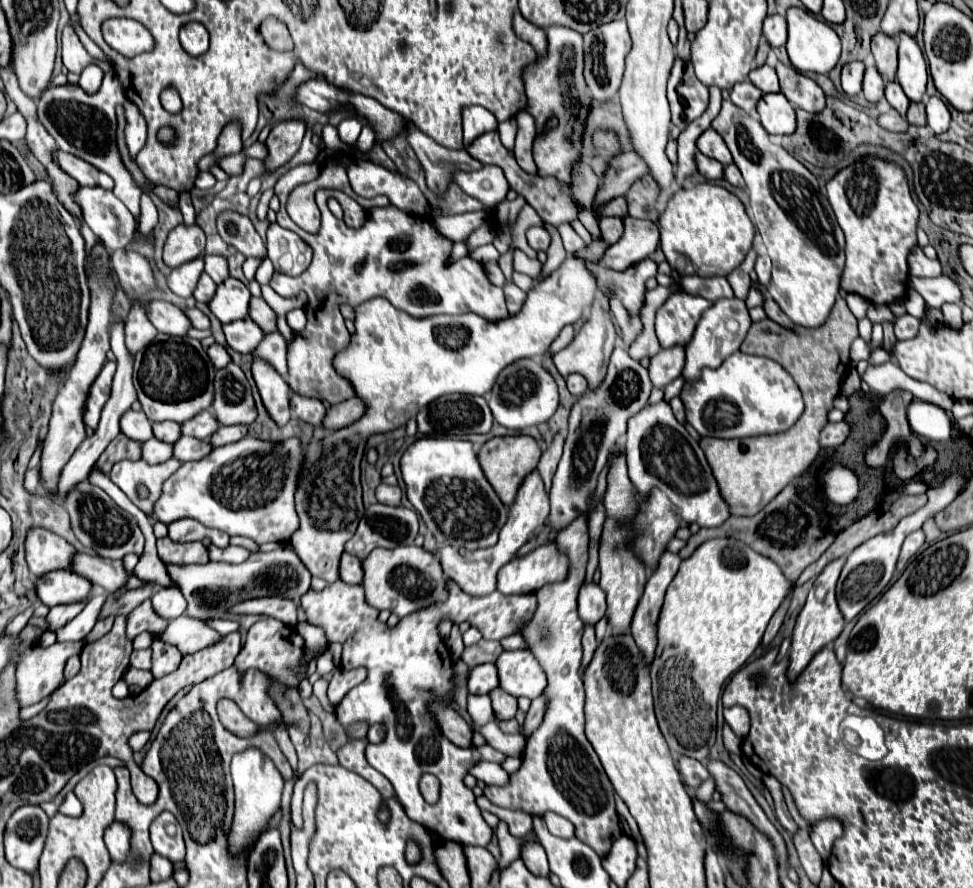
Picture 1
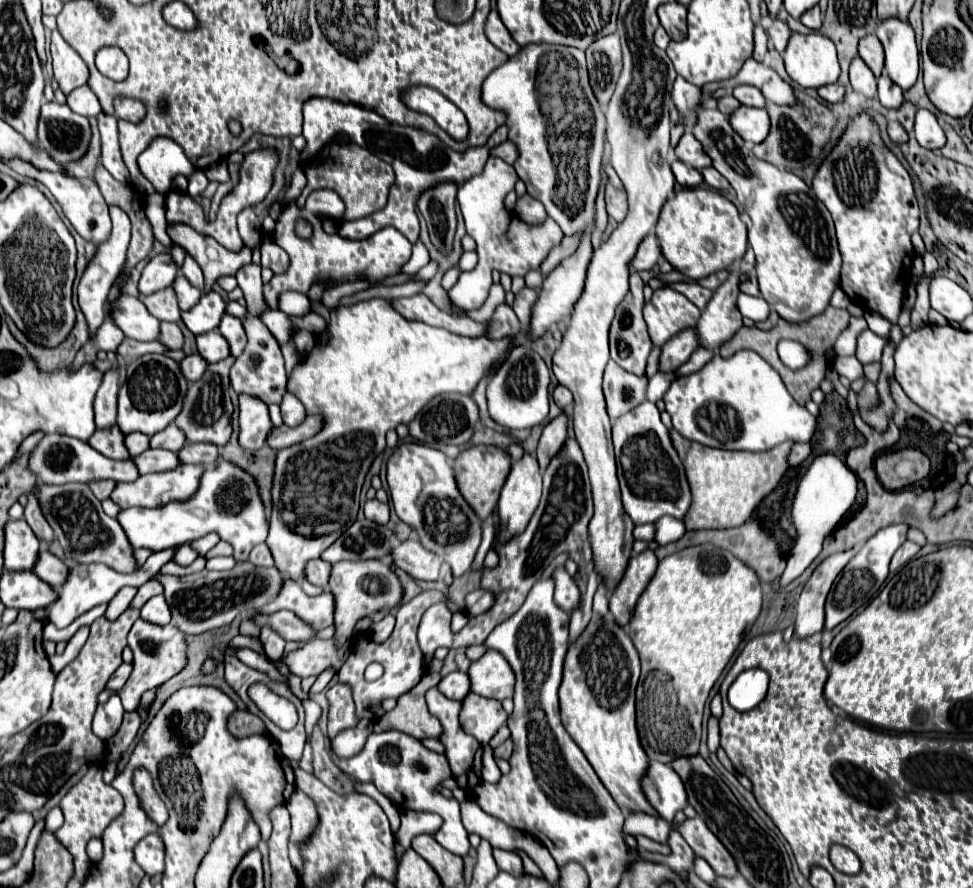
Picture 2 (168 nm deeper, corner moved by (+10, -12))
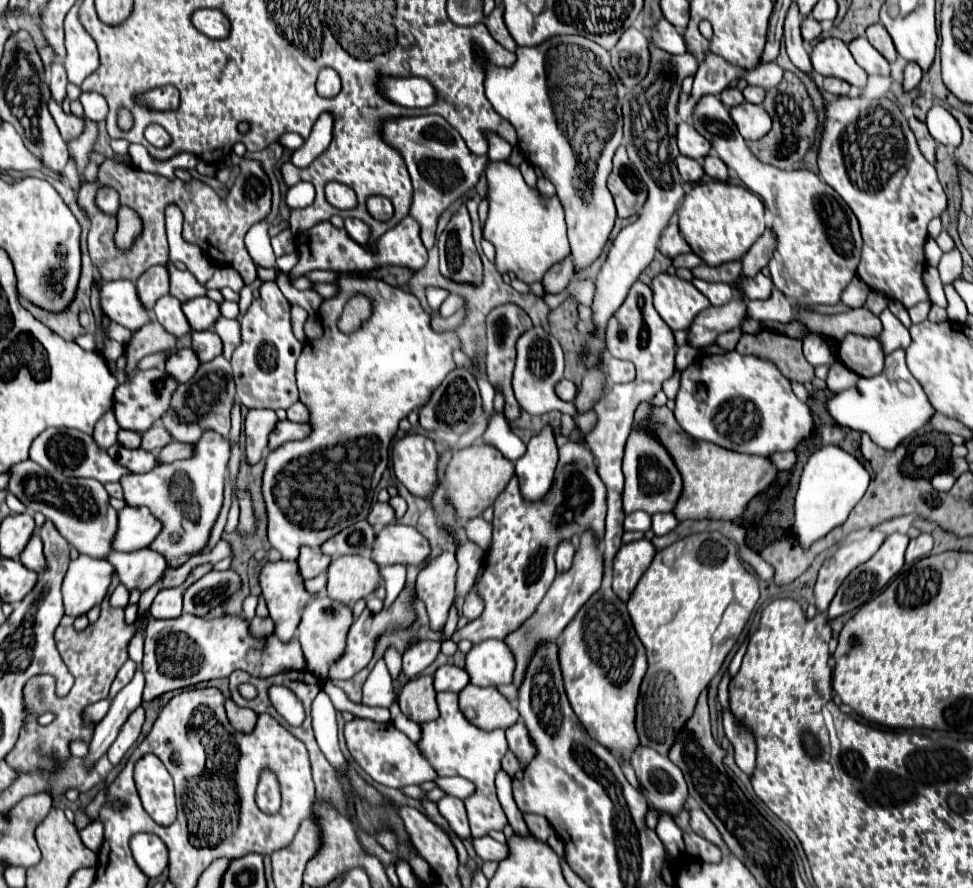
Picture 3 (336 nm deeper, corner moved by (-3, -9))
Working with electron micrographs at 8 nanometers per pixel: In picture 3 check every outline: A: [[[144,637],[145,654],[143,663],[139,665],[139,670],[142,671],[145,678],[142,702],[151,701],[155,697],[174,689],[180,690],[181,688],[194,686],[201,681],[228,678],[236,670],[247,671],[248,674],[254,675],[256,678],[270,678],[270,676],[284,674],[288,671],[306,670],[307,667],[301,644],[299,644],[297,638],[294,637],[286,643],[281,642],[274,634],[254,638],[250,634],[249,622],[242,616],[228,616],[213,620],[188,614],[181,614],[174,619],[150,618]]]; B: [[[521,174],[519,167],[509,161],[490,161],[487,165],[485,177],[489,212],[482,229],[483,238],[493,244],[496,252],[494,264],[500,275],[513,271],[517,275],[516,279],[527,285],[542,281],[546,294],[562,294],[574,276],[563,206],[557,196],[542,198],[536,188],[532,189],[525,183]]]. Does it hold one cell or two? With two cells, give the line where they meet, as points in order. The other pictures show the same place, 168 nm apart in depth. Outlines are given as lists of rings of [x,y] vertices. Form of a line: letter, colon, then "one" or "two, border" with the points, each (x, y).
A: one
B: two, border (569, 256), (566, 255), (553, 264), (541, 277), (542, 280)

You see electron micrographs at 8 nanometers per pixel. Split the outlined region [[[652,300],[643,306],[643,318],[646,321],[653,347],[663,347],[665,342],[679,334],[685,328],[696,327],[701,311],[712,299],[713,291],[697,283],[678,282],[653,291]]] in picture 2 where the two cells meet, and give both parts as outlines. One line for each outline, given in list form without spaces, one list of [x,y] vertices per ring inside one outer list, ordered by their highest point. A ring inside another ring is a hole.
[[[678,282],[668,284],[668,287],[676,290],[676,292],[680,292],[683,296],[686,296],[686,298],[695,304],[701,311],[706,308],[708,301],[711,300],[713,296],[712,290],[697,283]]]
[[[668,286],[653,292],[652,300],[643,306],[643,318],[653,347],[663,347],[665,342],[669,342],[681,330],[696,327],[701,310],[686,296]]]

